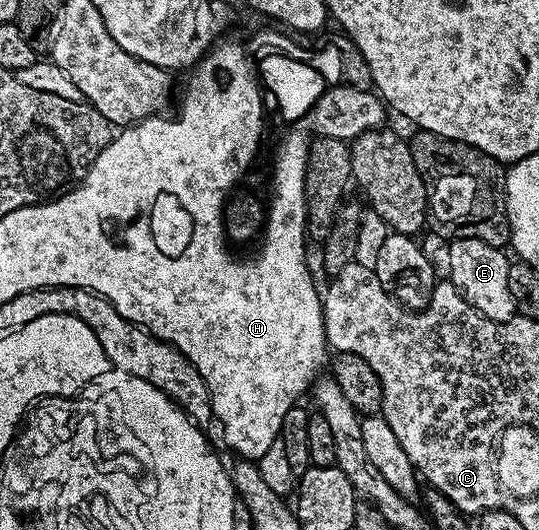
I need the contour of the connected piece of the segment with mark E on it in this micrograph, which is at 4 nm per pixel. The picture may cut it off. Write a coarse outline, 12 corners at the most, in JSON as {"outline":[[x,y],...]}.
{"outline":[[478,239],[449,247],[448,282],[483,317],[517,315],[510,256]]}

